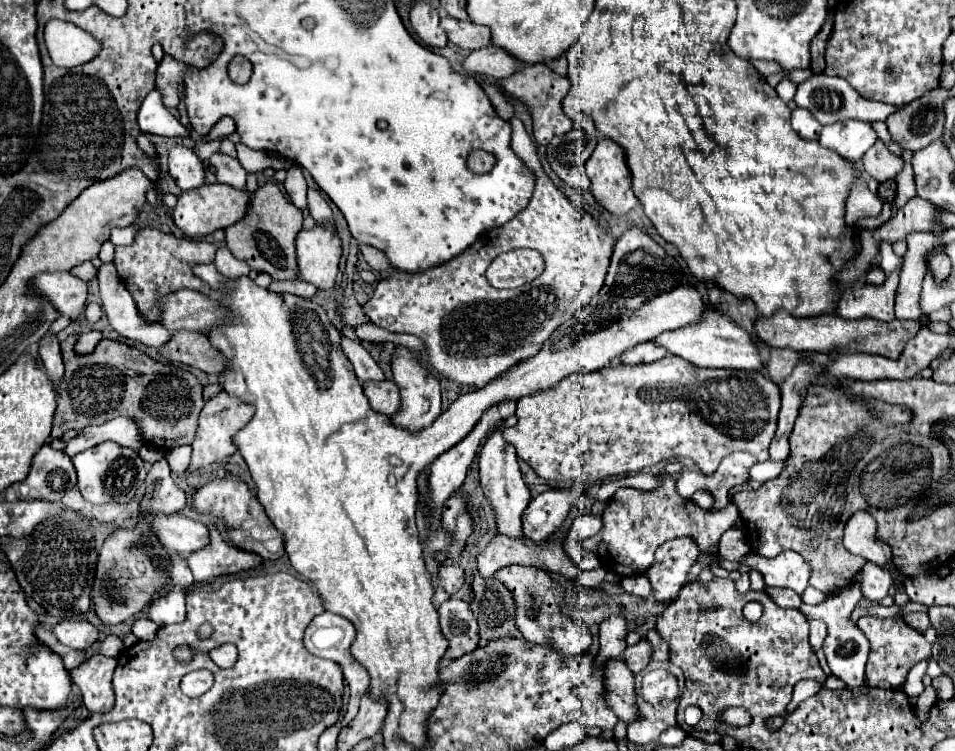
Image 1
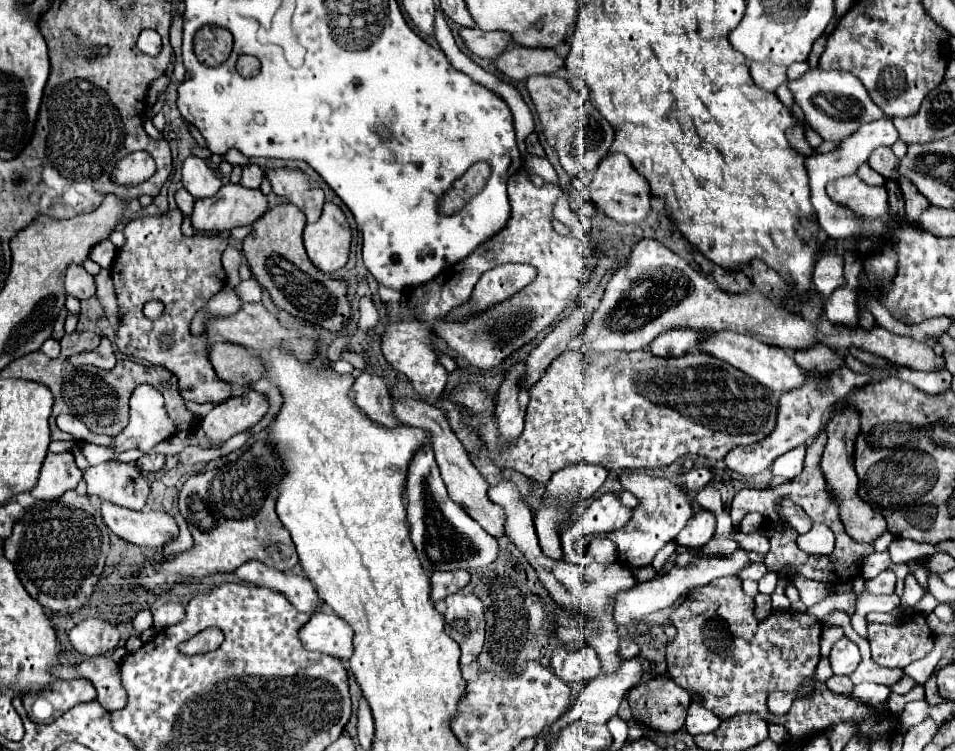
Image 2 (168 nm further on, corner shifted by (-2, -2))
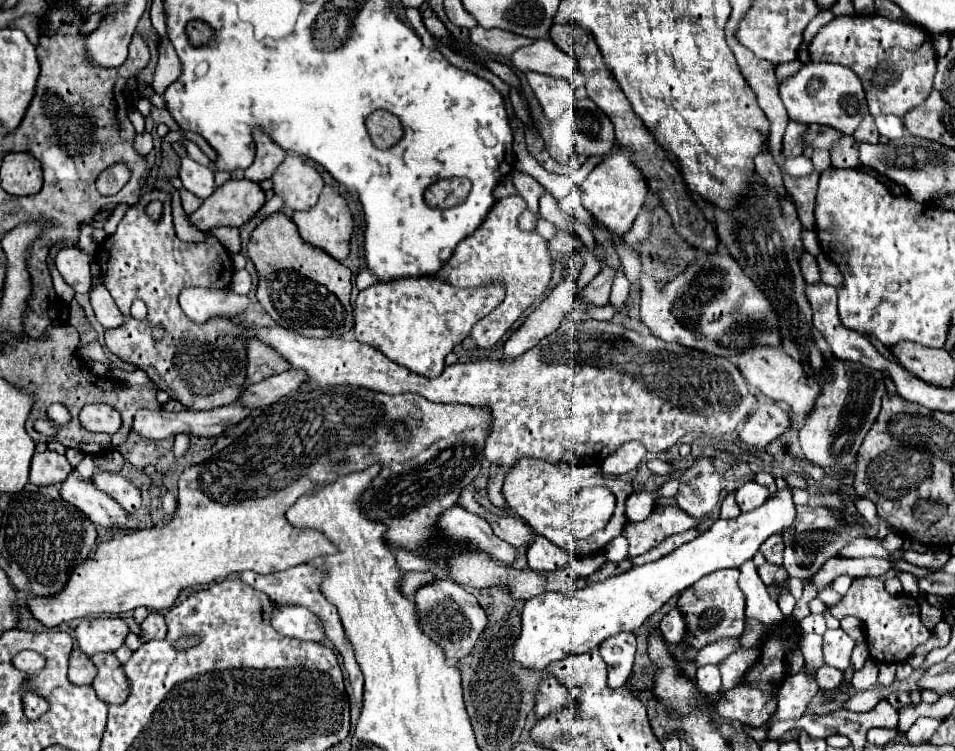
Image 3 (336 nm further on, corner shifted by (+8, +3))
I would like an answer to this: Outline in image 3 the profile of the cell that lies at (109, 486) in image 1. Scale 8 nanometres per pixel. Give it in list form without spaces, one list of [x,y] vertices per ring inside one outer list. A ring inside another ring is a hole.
[[[95,471],[91,477],[91,483],[97,489],[111,495],[127,513],[135,513],[141,507],[141,491],[121,473]]]

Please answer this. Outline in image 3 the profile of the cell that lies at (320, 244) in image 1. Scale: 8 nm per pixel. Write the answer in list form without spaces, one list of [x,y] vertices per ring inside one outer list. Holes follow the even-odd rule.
[[[325,187],[321,191],[321,197],[319,197],[319,203],[307,211],[307,213],[293,213],[291,217],[299,229],[299,235],[313,247],[319,247],[323,249],[325,253],[329,253],[333,259],[337,261],[343,261],[349,253],[349,239],[351,239],[351,231],[353,231],[353,217],[349,213],[349,207],[347,207],[347,201],[339,195],[337,189],[331,189],[331,187]]]

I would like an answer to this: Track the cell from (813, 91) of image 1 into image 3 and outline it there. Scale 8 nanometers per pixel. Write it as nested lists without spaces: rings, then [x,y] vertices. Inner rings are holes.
[[[805,63],[795,75],[779,83],[779,95],[791,119],[807,125],[827,125],[843,135],[853,135],[861,119],[869,115],[861,81],[849,67],[837,63]]]

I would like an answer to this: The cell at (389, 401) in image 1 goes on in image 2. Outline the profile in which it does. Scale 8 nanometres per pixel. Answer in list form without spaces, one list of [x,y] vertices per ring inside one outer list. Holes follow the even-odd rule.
[[[403,398],[403,400],[393,402],[393,412],[401,422],[405,422],[405,424],[409,424],[413,428],[421,428],[431,436],[435,460],[439,464],[441,478],[443,478],[443,482],[447,486],[447,492],[453,498],[453,502],[463,506],[463,510],[467,510],[467,514],[471,514],[471,518],[477,520],[491,536],[495,536],[495,538],[505,536],[505,512],[503,512],[503,508],[499,504],[493,504],[487,498],[487,488],[489,488],[487,480],[471,464],[471,460],[467,456],[467,450],[463,448],[463,444],[459,442],[459,438],[451,430],[451,426],[447,424],[447,418],[443,416],[443,412],[437,410],[435,406],[429,406],[425,402],[411,400],[411,398]]]

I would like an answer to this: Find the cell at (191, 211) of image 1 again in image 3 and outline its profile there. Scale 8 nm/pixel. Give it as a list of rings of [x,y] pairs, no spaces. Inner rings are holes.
[[[229,179],[207,197],[197,211],[187,219],[193,227],[201,231],[211,231],[215,227],[241,227],[247,223],[265,203],[265,193],[257,183],[247,179]]]

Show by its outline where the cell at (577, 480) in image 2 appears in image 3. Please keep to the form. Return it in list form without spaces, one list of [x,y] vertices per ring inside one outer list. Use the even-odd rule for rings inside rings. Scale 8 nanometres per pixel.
[[[537,535],[533,539],[533,545],[527,547],[527,561],[533,571],[555,571],[567,565],[569,553],[553,545],[549,539]]]

